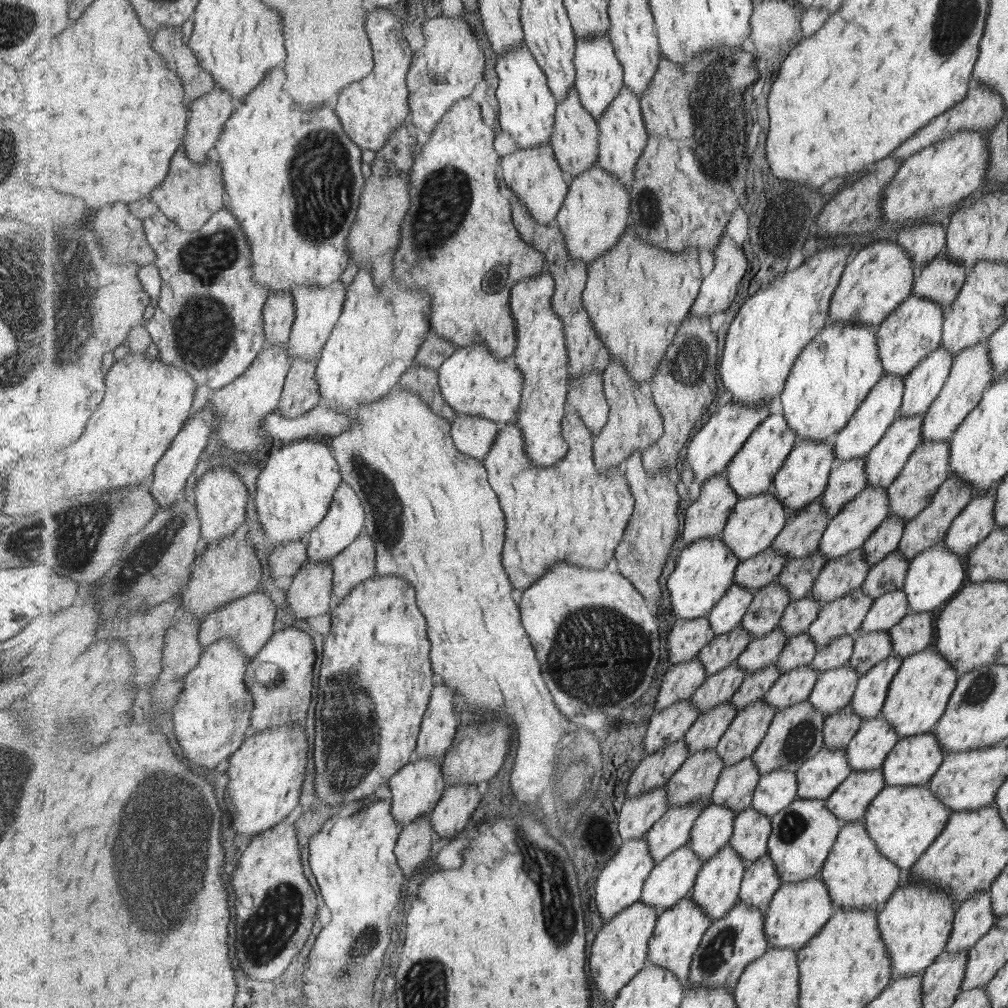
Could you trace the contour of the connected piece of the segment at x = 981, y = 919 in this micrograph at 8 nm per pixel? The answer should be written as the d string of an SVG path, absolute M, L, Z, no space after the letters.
M988 890L972 894L954 912L953 928L946 942L946 951L968 952L980 938L986 936L994 924L994 918Z

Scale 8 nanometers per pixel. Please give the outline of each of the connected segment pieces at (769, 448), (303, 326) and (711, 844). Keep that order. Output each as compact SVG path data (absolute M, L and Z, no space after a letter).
M770 414L730 462L726 472L728 481L740 500L773 491L776 474L786 464L786 458L798 442L797 433L789 427L784 414Z
M341 280L332 282L329 286L315 286L313 289L301 285L295 287L293 295L296 304L296 319L292 328L289 342L290 360L317 360L326 342L329 340L335 325L338 324L346 305L346 298L349 287L346 287Z
M713 804L699 815L691 831L689 847L703 859L711 861L733 838L734 822L739 811Z

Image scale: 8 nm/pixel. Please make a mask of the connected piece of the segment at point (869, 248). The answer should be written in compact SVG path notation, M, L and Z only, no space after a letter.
M888 239L878 242L867 240L844 270L838 289L831 299L829 323L860 322L878 329L888 314L897 309L909 296L914 278L911 259L901 246L891 243Z

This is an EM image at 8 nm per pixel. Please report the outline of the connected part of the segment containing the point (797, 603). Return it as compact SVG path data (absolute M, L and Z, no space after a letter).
M812 592L801 600L792 600L784 612L780 629L788 638L808 633L810 626L817 620L821 609L822 603L814 597Z

